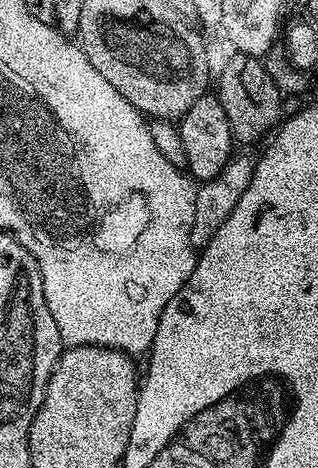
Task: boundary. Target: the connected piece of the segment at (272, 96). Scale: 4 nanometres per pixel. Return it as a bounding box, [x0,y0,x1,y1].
[216,55,283,145]

